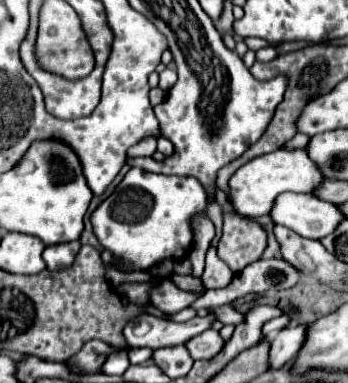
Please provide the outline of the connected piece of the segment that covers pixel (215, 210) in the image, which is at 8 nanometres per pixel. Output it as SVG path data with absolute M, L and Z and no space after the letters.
M208 199L206 210L209 219L214 223L216 229L216 236L212 240L211 246L217 247L220 237L222 235L222 226L223 226L222 208L216 202L215 199Z

